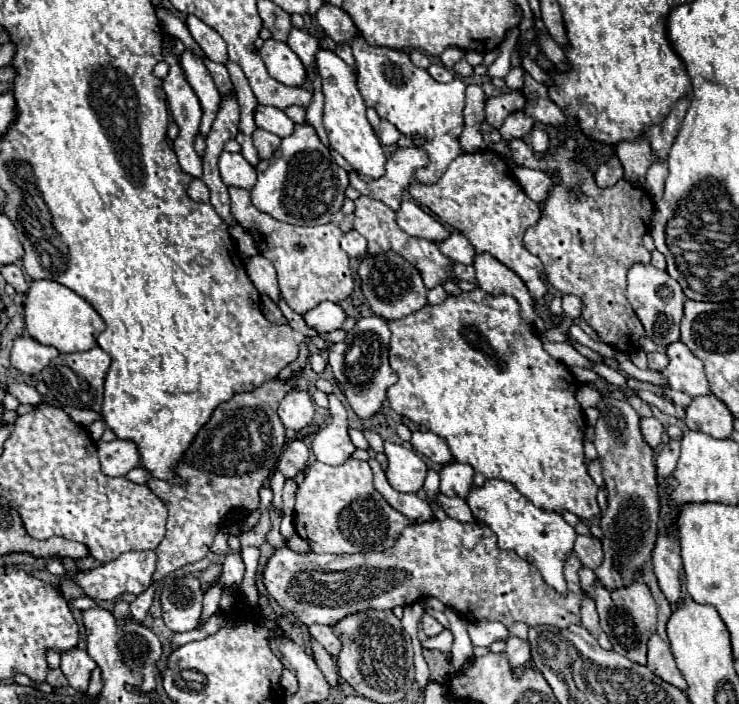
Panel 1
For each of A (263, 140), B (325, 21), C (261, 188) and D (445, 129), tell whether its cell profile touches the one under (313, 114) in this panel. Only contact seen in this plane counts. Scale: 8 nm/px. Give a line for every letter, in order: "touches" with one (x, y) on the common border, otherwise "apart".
A: apart
B: apart
C: touches (317, 135)
D: apart

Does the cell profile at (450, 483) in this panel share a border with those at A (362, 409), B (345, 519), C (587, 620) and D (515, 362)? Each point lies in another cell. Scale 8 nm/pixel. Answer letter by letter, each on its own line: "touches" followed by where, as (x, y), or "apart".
A: apart
B: apart
C: apart
D: touches (472, 469)

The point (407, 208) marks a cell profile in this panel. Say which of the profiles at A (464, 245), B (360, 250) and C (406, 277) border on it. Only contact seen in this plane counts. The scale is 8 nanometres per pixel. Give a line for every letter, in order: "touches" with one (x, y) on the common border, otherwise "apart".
A: touches (446, 238)
B: apart
C: apart

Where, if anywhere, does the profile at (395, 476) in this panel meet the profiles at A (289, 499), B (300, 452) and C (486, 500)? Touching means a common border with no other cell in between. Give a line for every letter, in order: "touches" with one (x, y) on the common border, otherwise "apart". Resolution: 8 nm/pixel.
A: apart
B: apart
C: apart

